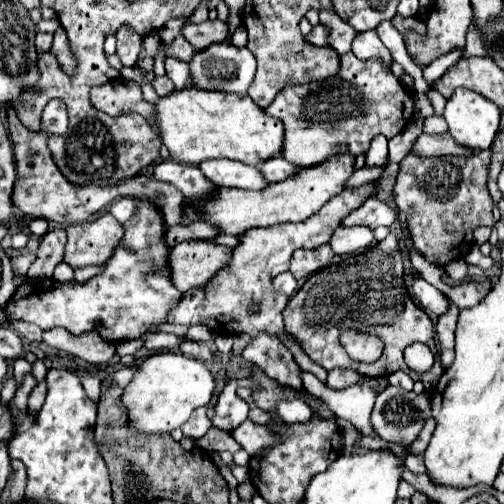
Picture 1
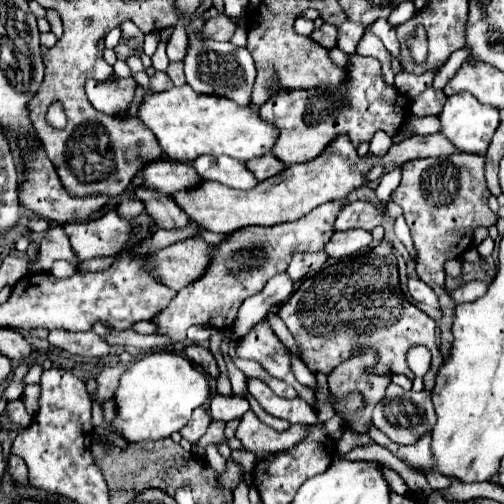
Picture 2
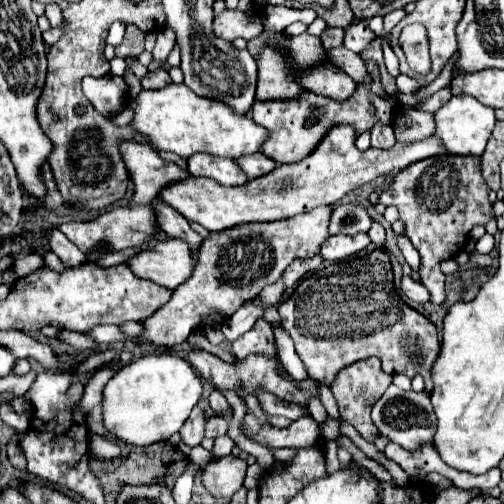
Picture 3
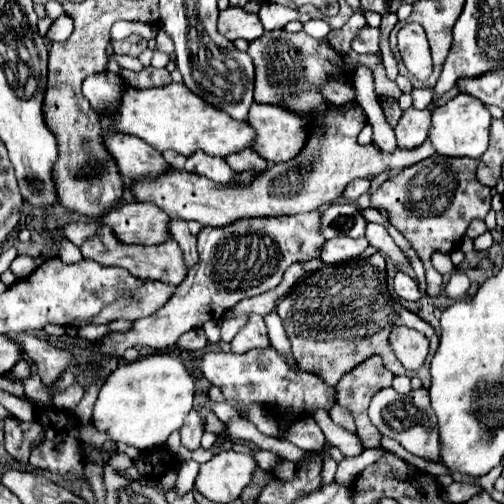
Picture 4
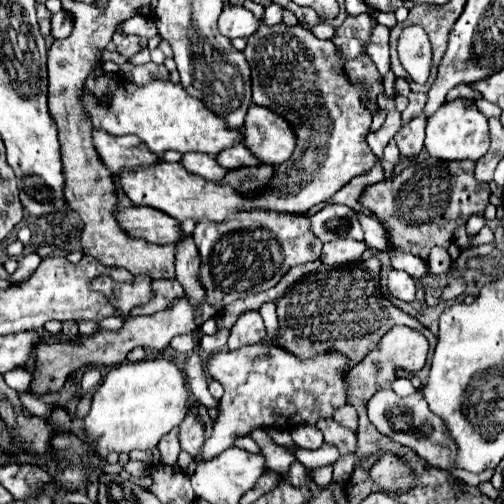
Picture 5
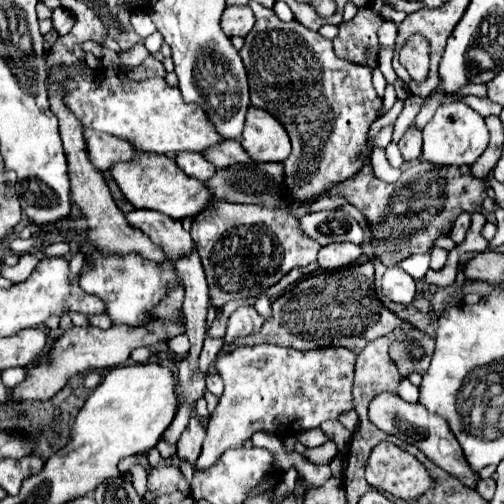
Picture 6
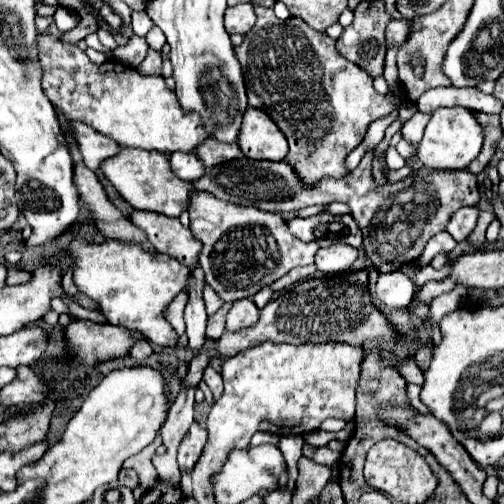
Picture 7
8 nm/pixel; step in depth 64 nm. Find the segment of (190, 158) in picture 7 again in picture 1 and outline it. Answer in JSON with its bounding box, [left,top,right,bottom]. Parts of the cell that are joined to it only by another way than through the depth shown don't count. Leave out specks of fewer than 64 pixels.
[198,160,268,190]

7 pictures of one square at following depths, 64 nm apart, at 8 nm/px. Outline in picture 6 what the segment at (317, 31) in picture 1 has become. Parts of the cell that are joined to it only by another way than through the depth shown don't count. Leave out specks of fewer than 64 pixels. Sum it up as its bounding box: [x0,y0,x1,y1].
[334,4,384,70]

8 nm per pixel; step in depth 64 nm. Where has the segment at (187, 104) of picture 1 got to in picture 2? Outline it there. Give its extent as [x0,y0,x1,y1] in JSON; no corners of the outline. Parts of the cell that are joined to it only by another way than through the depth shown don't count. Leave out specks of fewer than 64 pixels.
[138,84,278,162]

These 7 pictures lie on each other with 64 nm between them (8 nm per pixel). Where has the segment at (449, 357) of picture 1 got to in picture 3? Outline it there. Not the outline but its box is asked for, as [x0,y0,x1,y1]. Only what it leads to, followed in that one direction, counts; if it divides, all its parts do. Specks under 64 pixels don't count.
[380,154,494,304]

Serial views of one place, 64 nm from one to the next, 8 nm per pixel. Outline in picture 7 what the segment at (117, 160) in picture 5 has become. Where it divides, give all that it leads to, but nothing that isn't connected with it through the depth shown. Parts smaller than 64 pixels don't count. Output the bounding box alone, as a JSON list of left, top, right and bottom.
[66,122,118,170]

